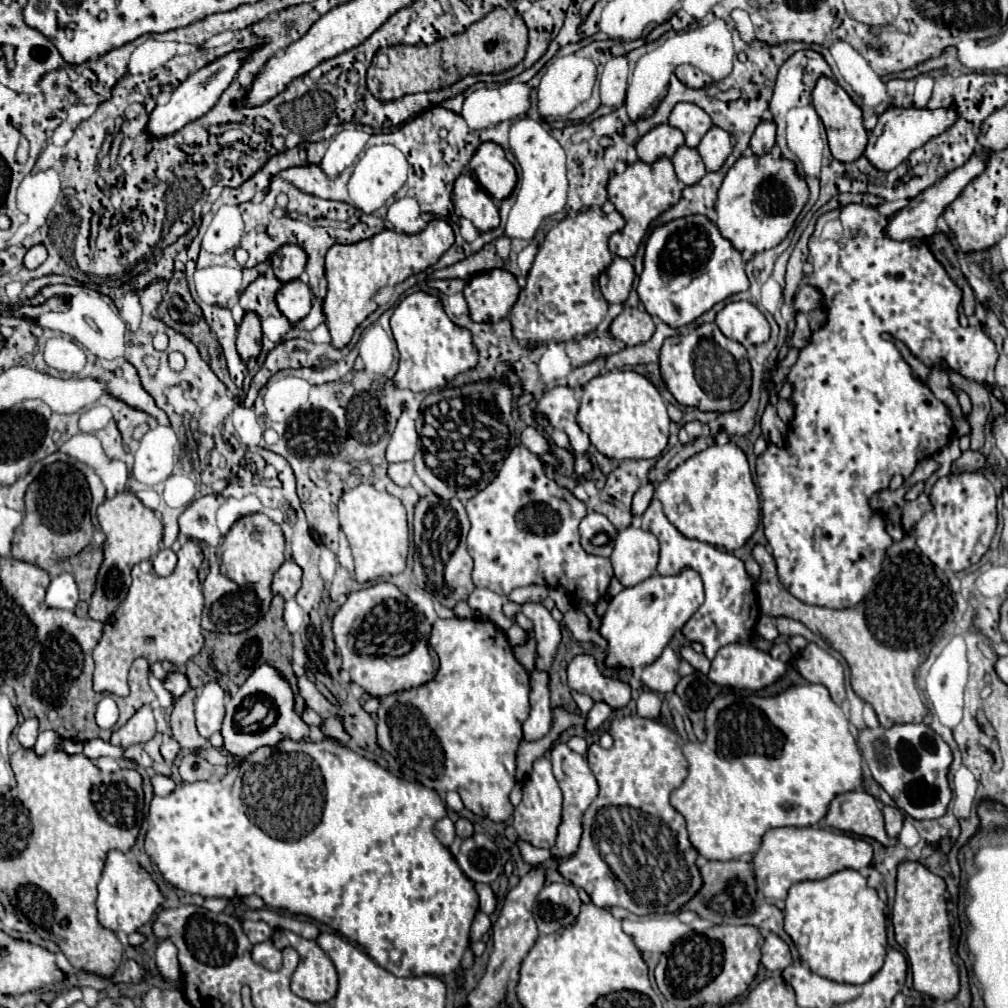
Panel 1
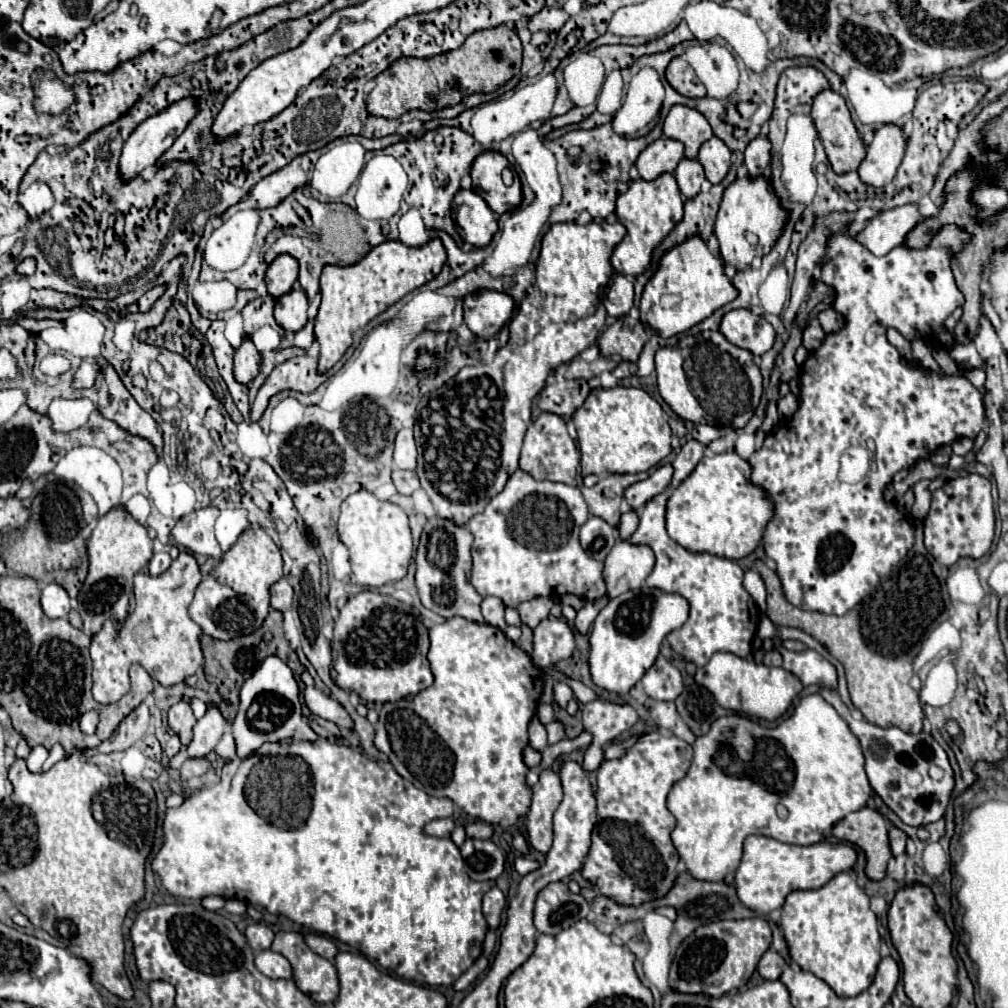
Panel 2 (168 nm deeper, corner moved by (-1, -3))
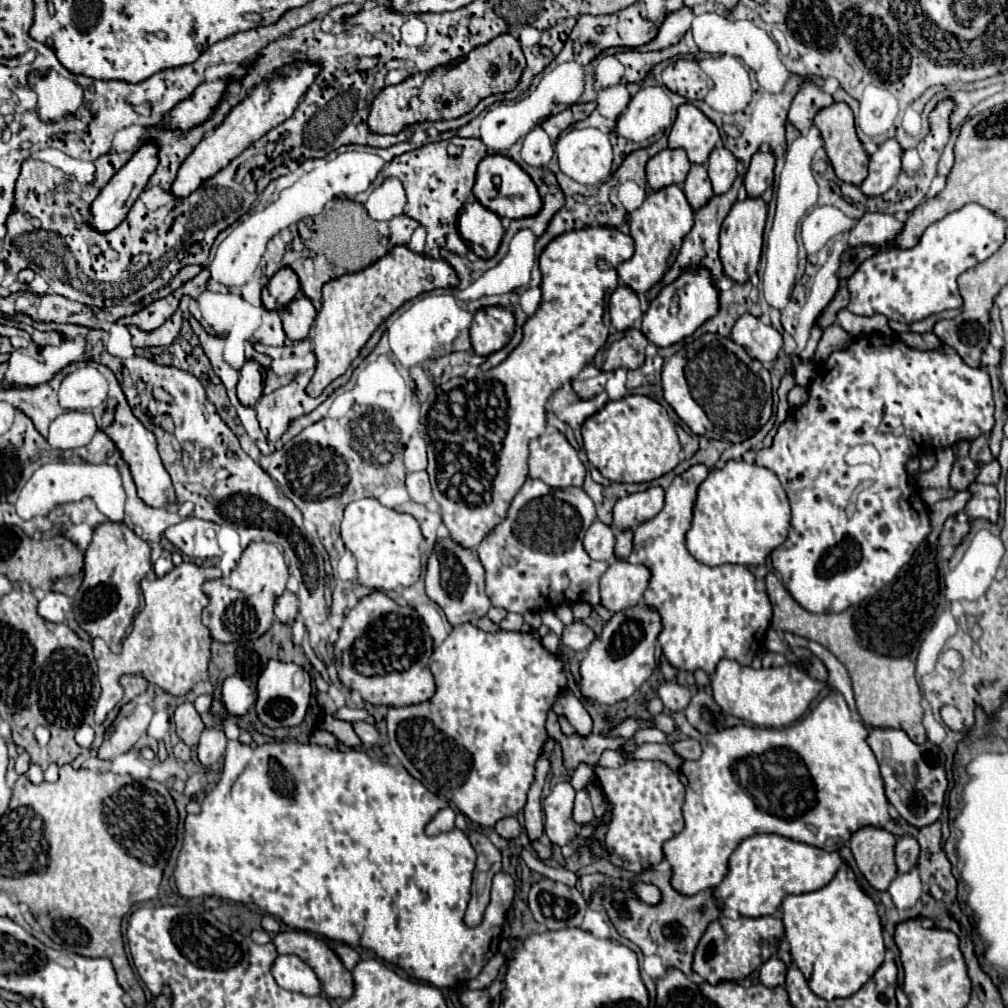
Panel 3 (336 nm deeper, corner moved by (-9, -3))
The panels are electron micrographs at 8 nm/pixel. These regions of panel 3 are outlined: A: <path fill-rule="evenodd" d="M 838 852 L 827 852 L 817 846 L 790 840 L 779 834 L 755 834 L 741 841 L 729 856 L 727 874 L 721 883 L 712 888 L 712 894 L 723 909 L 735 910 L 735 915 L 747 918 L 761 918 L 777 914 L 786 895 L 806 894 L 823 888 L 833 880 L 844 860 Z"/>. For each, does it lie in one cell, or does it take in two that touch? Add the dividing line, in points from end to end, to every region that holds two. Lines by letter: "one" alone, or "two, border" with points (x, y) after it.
A: one

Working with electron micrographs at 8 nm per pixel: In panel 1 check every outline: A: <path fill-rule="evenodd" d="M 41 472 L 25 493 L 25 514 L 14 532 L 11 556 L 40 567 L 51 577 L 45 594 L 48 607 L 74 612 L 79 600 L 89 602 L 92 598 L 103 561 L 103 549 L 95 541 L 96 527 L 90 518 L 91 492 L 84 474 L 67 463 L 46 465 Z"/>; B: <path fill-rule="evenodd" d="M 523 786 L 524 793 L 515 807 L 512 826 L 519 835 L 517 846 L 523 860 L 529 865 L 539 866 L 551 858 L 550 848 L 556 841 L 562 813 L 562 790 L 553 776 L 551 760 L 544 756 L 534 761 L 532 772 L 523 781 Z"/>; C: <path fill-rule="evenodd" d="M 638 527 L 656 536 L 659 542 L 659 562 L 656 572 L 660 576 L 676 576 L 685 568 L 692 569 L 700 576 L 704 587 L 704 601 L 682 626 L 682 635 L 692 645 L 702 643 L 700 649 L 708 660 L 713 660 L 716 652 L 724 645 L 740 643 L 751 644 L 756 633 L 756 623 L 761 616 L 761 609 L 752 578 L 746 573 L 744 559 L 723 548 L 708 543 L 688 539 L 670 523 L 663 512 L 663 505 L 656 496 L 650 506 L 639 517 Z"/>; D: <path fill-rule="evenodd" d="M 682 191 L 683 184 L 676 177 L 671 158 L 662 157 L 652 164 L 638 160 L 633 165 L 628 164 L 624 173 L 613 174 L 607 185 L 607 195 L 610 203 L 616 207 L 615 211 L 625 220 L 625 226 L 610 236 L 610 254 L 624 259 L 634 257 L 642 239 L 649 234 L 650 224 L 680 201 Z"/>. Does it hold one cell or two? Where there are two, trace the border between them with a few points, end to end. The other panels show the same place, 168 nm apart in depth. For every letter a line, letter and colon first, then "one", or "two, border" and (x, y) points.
A: two, border (51, 578), (61, 572), (68, 572), (76, 583), (79, 599)
B: two, border (519, 840), (525, 840), (534, 847), (547, 848), (549, 850)
C: one
D: one

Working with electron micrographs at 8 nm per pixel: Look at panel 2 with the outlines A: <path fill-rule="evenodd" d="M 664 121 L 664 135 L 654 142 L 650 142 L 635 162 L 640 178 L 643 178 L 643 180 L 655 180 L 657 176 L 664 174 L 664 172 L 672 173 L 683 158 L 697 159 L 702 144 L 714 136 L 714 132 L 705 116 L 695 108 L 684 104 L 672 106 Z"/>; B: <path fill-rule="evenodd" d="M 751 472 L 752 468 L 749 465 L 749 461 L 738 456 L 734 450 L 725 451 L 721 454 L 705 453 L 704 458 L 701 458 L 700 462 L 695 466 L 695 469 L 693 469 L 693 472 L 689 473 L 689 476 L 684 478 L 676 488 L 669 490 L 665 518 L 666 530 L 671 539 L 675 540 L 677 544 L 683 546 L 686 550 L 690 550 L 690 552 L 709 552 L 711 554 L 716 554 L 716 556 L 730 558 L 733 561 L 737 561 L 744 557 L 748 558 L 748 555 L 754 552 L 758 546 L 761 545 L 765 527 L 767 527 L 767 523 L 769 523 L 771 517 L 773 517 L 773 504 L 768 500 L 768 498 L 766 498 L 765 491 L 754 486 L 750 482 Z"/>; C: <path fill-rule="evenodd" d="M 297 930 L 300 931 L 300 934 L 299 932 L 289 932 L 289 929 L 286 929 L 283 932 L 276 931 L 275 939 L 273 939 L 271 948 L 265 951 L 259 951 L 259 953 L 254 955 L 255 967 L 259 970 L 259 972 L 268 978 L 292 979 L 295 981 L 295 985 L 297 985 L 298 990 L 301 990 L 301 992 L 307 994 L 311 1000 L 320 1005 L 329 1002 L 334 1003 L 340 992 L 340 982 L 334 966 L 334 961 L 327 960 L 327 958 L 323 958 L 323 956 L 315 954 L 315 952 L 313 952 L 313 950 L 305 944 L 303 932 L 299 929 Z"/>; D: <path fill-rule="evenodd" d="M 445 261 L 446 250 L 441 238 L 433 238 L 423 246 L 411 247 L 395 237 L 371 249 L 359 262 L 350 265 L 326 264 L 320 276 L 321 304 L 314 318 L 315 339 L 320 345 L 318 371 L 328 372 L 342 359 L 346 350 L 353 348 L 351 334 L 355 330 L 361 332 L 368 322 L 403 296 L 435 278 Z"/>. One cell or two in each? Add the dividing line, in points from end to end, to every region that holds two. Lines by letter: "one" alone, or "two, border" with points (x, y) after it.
A: two, border (663, 136), (678, 139), (683, 145), (684, 157)
B: one
C: two, border (269, 949), (280, 953), (290, 964), (292, 978)
D: one

